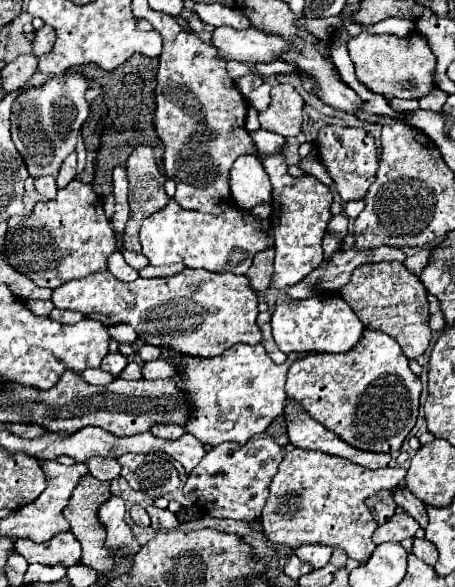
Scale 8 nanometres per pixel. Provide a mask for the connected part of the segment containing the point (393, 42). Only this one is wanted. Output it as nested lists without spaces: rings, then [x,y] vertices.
[[[360,32],[358,36],[348,38],[348,50],[356,66],[356,78],[376,94],[386,98],[422,98],[434,88],[432,74],[436,68],[436,58],[418,32],[412,32],[406,38],[392,34],[372,36],[368,32]]]

